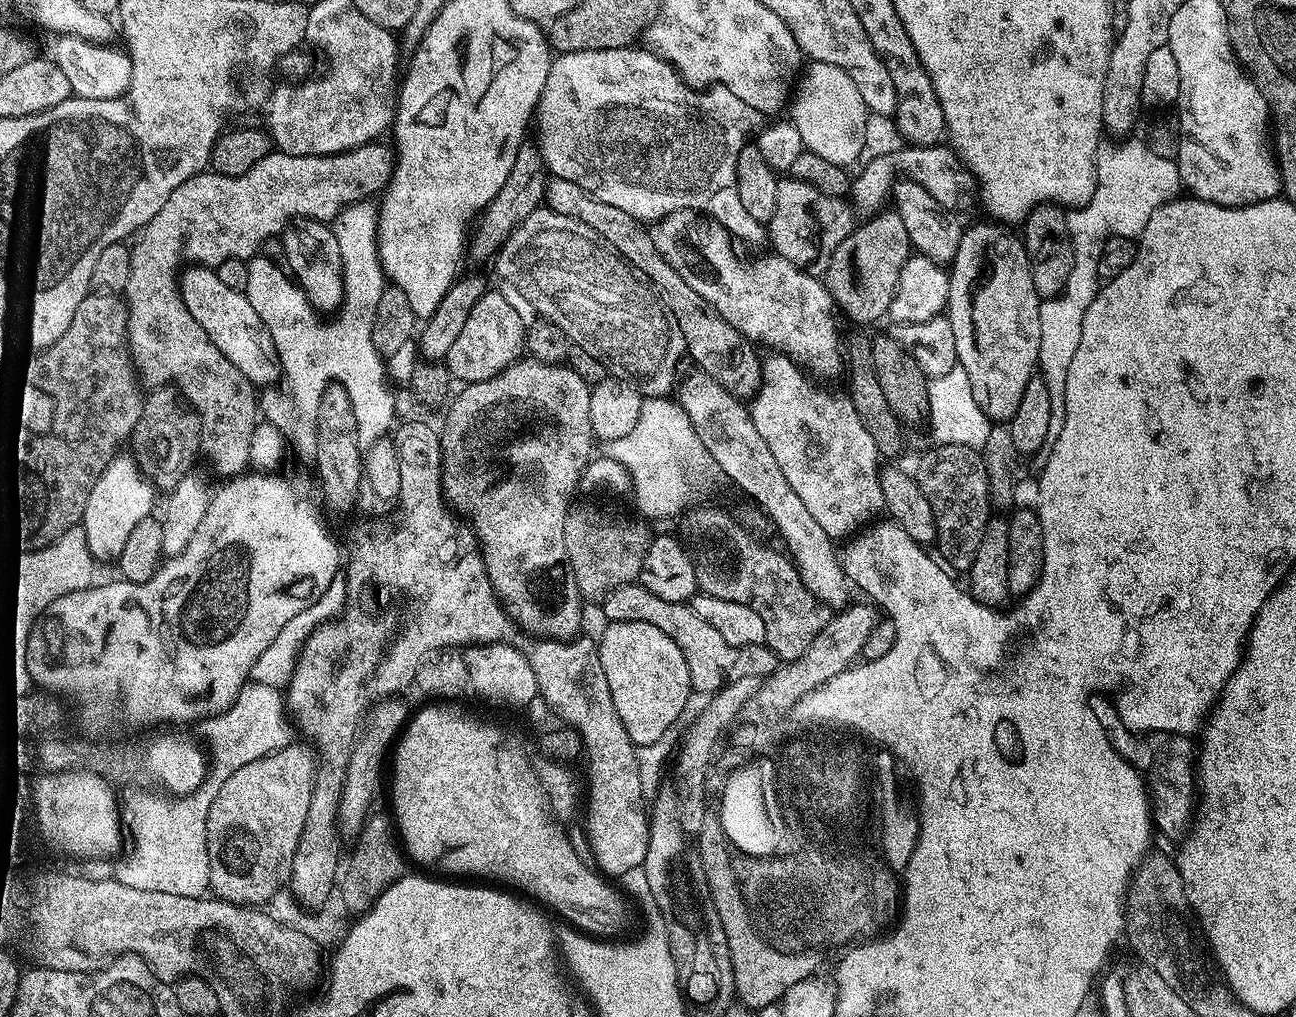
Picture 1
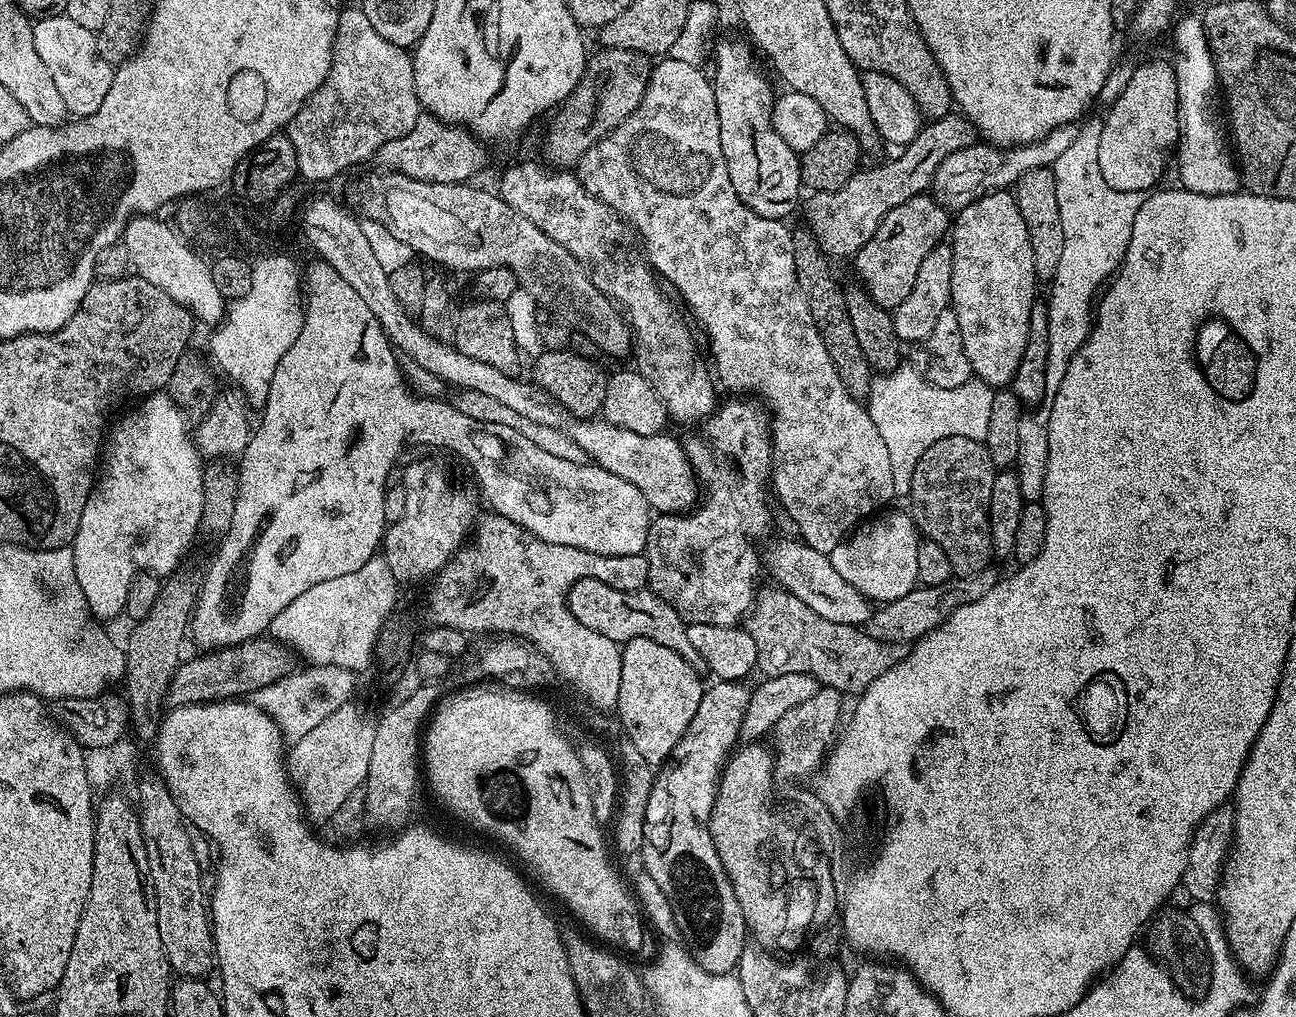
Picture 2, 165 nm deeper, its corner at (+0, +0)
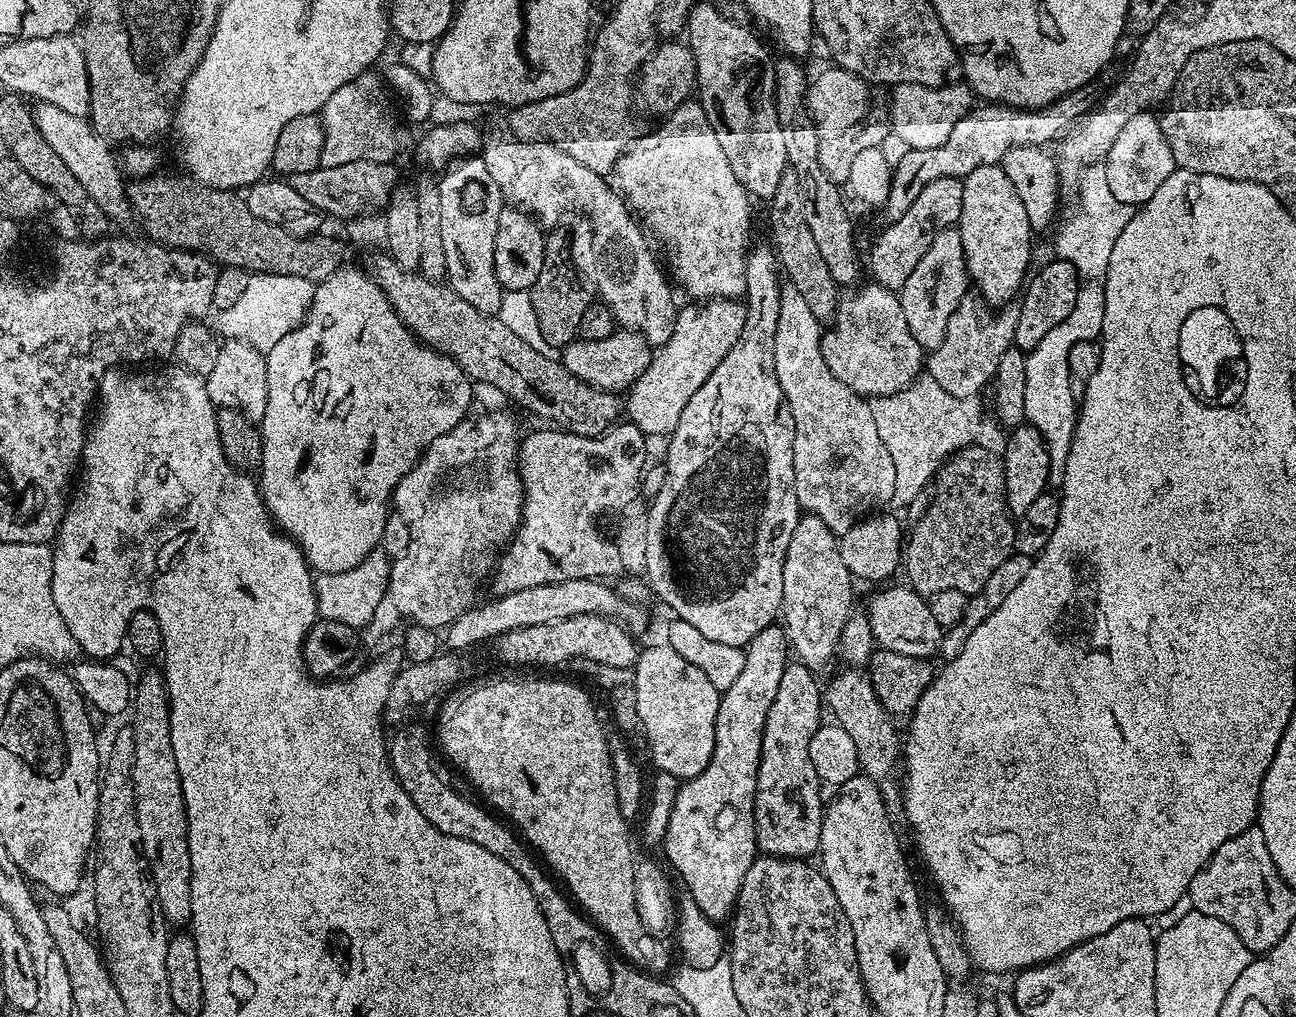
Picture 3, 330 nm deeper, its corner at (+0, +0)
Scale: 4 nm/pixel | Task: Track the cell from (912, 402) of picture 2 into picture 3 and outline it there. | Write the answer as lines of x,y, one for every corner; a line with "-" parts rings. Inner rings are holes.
927,374
898,394
878,396
871,401
878,438
882,438
882,446
886,446
894,462
893,509
907,509
908,504
933,483
940,465
959,448
976,444
990,450
990,454
1003,457
1008,432
995,419
984,417
980,402
976,398
954,398
954,394
946,394
946,390

